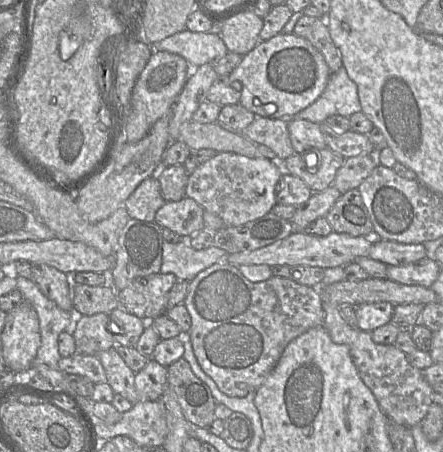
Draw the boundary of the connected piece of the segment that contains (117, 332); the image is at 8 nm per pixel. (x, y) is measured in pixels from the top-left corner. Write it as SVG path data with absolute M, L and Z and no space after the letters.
M120 306L109 313L109 331L116 344L135 348L144 331L144 321Z

